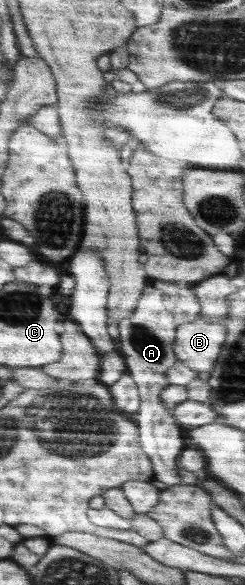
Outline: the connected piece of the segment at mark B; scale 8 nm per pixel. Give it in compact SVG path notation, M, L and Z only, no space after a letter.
M188 322L176 330L174 352L180 362L196 372L208 372L214 368L220 348L226 340L226 328L220 322Z

